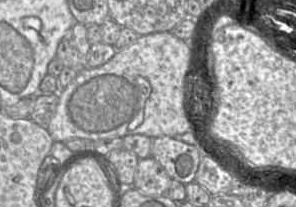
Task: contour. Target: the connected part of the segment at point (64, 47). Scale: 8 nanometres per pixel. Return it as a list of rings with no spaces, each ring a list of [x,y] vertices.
[[[77,22],[60,41],[56,57],[64,67],[79,73],[89,68],[87,67],[87,61],[90,47],[91,45],[87,38],[87,27]]]

